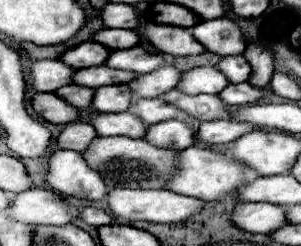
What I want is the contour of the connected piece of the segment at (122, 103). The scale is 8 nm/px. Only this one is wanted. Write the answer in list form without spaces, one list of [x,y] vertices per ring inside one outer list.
[[[124,84],[120,86],[102,86],[96,90],[92,100],[94,112],[126,112],[132,100],[132,90]]]

